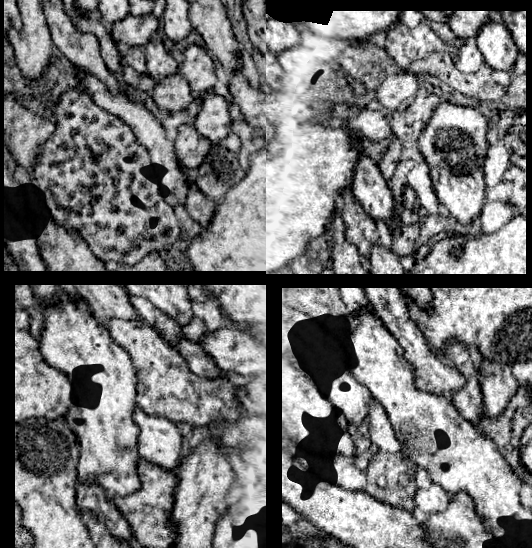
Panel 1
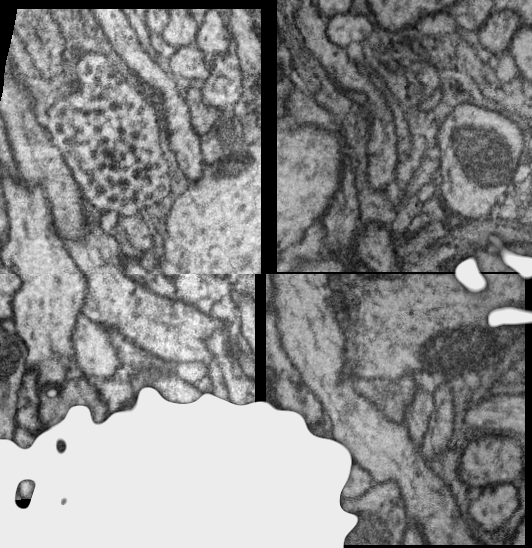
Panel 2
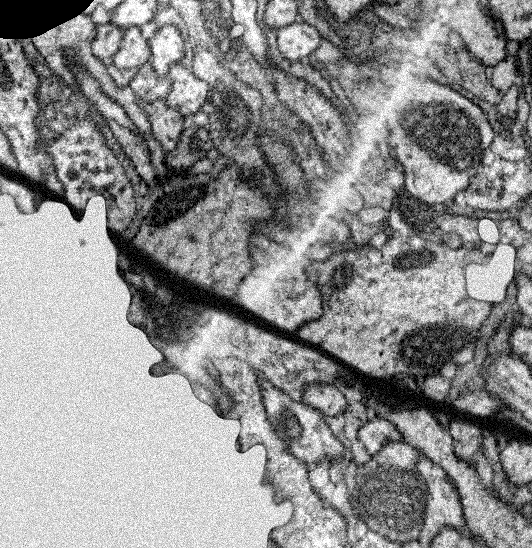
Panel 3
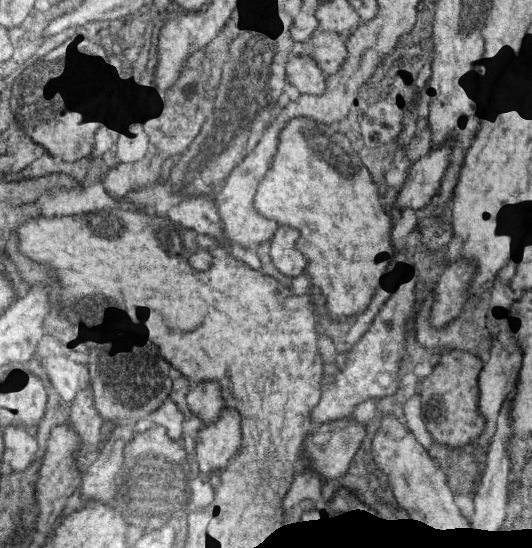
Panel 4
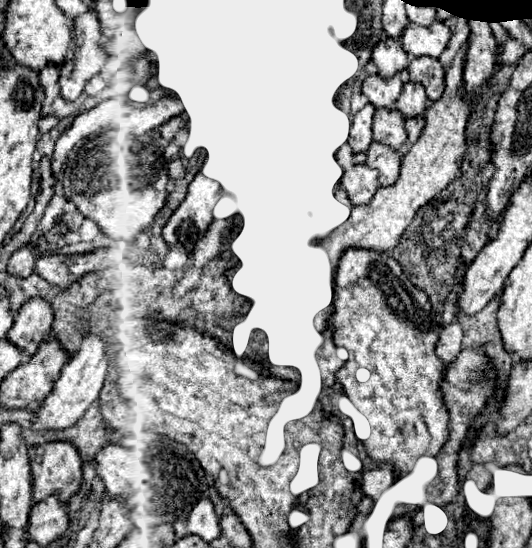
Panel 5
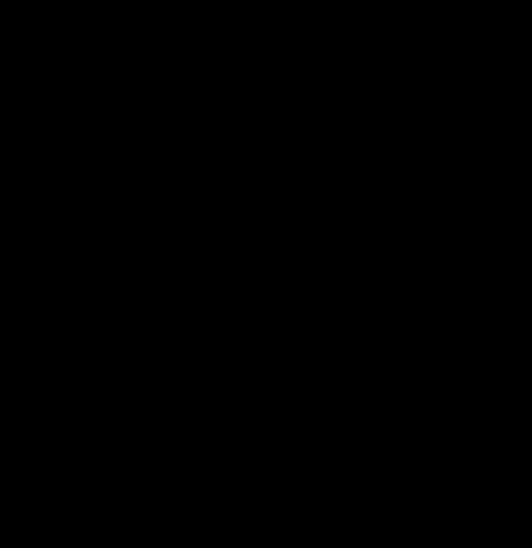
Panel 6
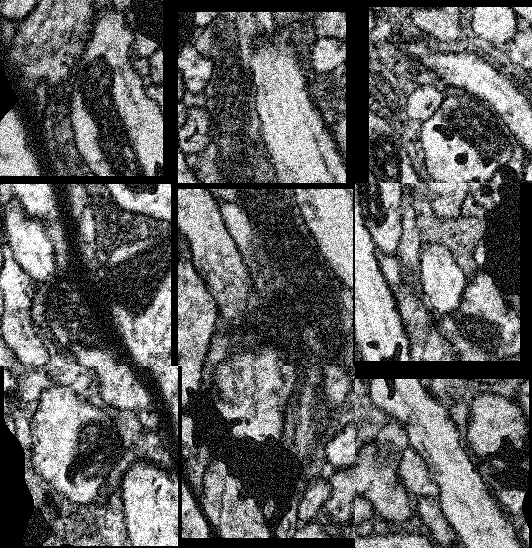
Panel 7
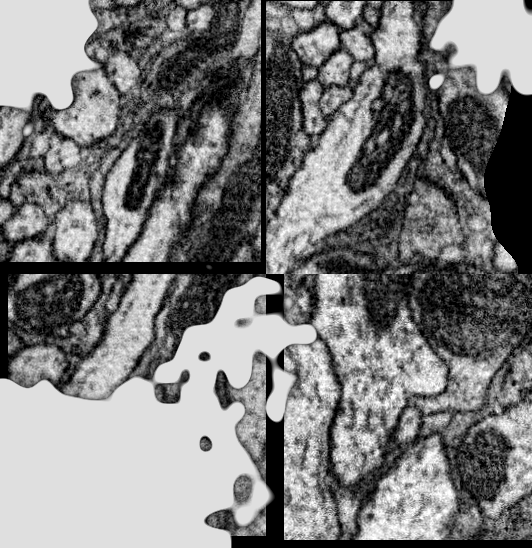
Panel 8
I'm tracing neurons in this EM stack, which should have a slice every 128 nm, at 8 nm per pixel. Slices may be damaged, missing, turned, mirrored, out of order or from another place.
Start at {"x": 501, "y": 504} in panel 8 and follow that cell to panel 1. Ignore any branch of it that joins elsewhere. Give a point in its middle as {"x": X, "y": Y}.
{"x": 150, "y": 511}

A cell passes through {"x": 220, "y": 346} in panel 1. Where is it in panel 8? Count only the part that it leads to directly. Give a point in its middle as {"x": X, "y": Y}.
{"x": 358, "y": 160}

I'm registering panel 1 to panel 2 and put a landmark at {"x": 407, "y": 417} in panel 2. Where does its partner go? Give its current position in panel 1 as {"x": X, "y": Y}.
{"x": 468, "y": 416}

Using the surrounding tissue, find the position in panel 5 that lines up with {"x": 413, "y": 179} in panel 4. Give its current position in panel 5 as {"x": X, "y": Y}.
{"x": 458, "y": 299}

